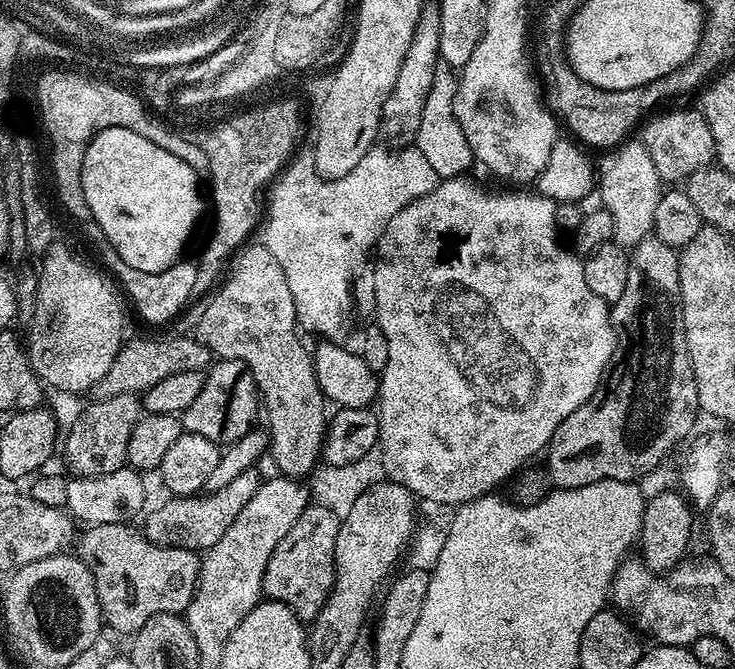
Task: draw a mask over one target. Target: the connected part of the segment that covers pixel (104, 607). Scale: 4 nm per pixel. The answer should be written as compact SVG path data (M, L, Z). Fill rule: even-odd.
M94 524L85 527L78 536L78 555L84 565L90 570L90 574L94 578L94 586L98 590L98 602L100 603L100 614L105 625L108 624L116 632L132 632L139 633L142 626L146 626L146 622L150 622L150 618L155 616L167 616L169 614L187 613L190 602L196 593L196 587L200 581L201 557L197 553L186 550L185 548L167 548L166 546L158 546L154 542L150 542L143 531L132 529L128 524Z

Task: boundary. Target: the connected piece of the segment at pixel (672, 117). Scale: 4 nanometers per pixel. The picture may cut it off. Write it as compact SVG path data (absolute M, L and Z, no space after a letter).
M699 107L676 108L673 112L663 112L653 115L643 125L645 137L643 136L642 143L646 146L650 154L650 162L654 162L654 170L658 170L661 181L680 180L684 182L699 168L709 167L713 163L716 155L714 134Z

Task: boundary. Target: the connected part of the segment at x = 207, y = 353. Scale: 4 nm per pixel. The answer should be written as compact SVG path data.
M180 334L177 340L132 340L129 339L121 348L114 366L102 374L102 378L90 390L96 400L114 398L118 394L142 394L150 386L162 382L170 374L186 370L204 370L213 363L212 351L192 334Z

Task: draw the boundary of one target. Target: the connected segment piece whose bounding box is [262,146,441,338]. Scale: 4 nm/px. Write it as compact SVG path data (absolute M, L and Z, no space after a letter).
M404 146L396 150L400 152L387 152L380 147L366 150L366 154L362 154L362 162L358 162L350 174L331 178L322 178L316 171L311 151L301 151L271 185L266 219L262 224L262 243L266 250L270 250L270 254L274 254L278 266L282 266L286 274L286 282L290 282L296 322L305 333L321 332L320 336L324 338L340 338L338 336L344 332L344 315L352 304L352 283L369 275L370 257L384 227L390 218L394 218L394 214L398 214L398 210L430 194L430 190L434 190L441 181L441 176L434 172L429 160L415 146Z

